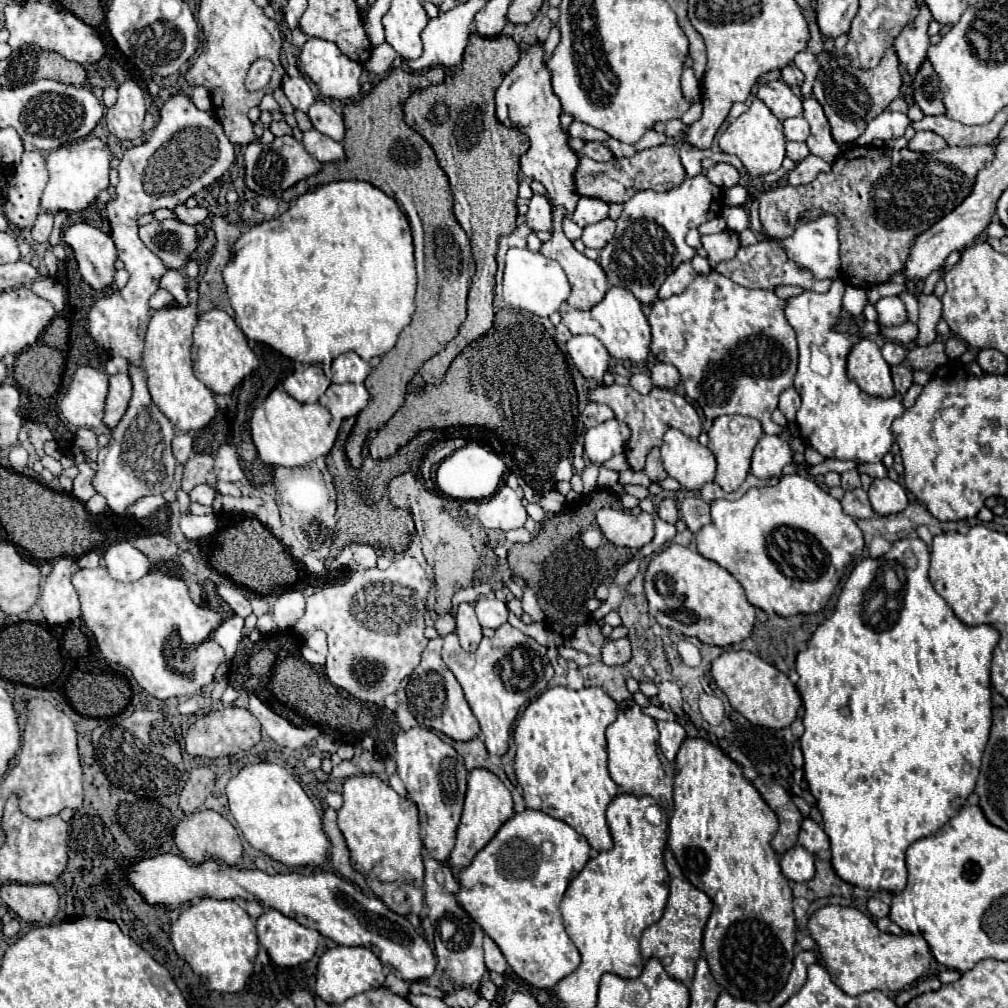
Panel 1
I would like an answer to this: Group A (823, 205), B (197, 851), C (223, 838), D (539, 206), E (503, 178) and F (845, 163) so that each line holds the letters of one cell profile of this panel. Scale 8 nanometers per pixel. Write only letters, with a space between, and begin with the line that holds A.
A F
B C
D
E

